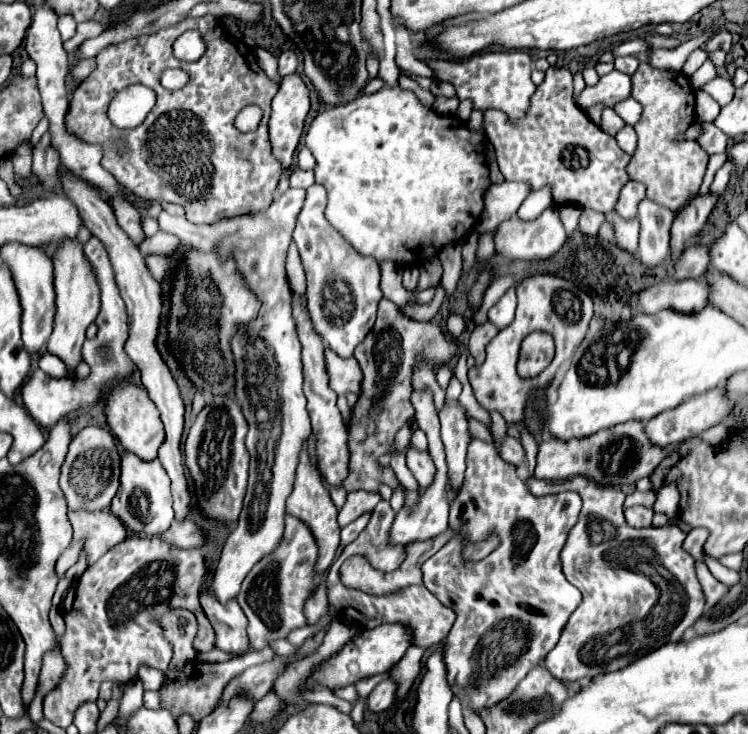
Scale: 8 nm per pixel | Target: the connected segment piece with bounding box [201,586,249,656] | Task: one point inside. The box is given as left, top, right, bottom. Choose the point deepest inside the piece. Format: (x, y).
(230, 625)

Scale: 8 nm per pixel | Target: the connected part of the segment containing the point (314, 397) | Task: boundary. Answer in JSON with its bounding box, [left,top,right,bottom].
[293,294,349,486]

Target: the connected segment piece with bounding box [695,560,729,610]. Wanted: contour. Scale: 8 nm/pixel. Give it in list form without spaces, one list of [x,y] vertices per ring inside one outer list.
[[[695,560],[695,572],[697,572],[697,578],[703,586],[703,592],[707,598],[707,610],[709,610],[709,608],[713,608],[713,604],[717,604],[717,600],[721,600],[721,596],[725,592],[729,592],[729,588],[725,584],[721,584],[719,580],[715,580],[701,560]]]

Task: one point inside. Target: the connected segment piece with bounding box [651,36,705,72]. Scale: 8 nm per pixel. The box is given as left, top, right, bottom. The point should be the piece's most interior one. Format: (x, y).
(672, 59)

